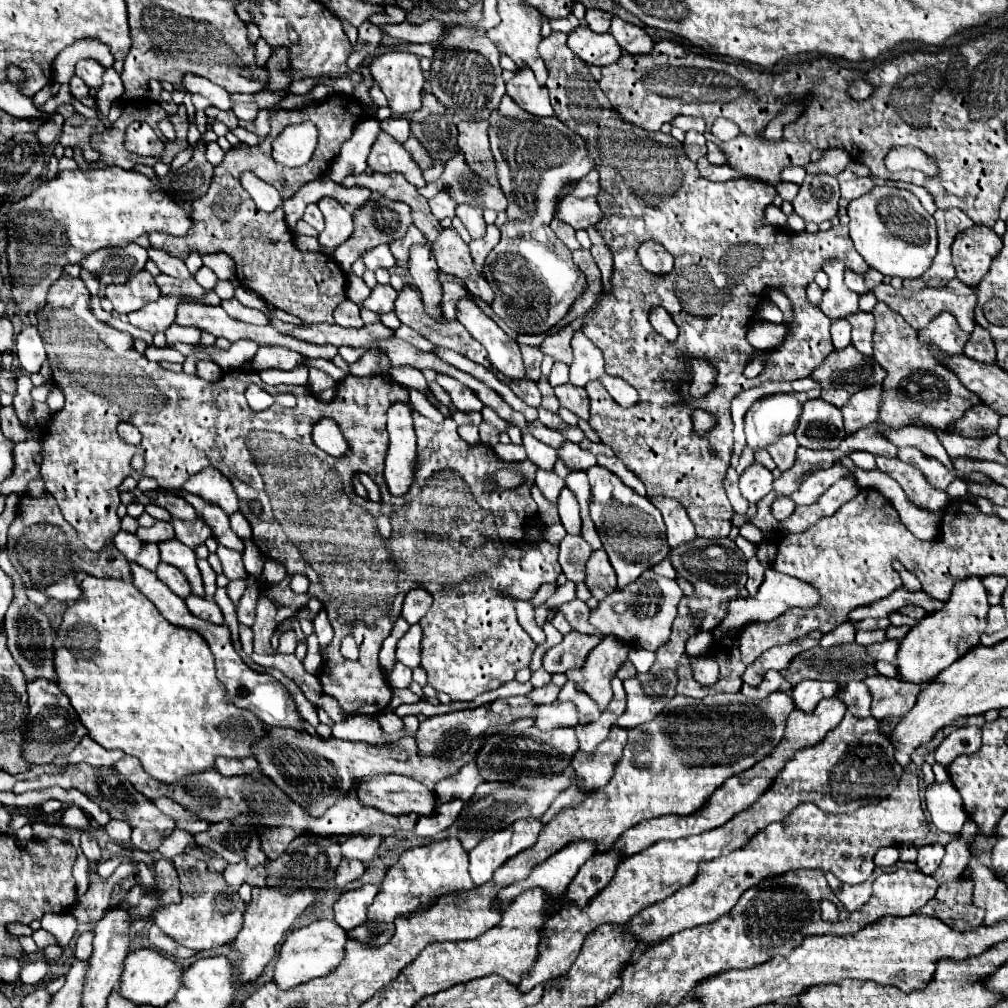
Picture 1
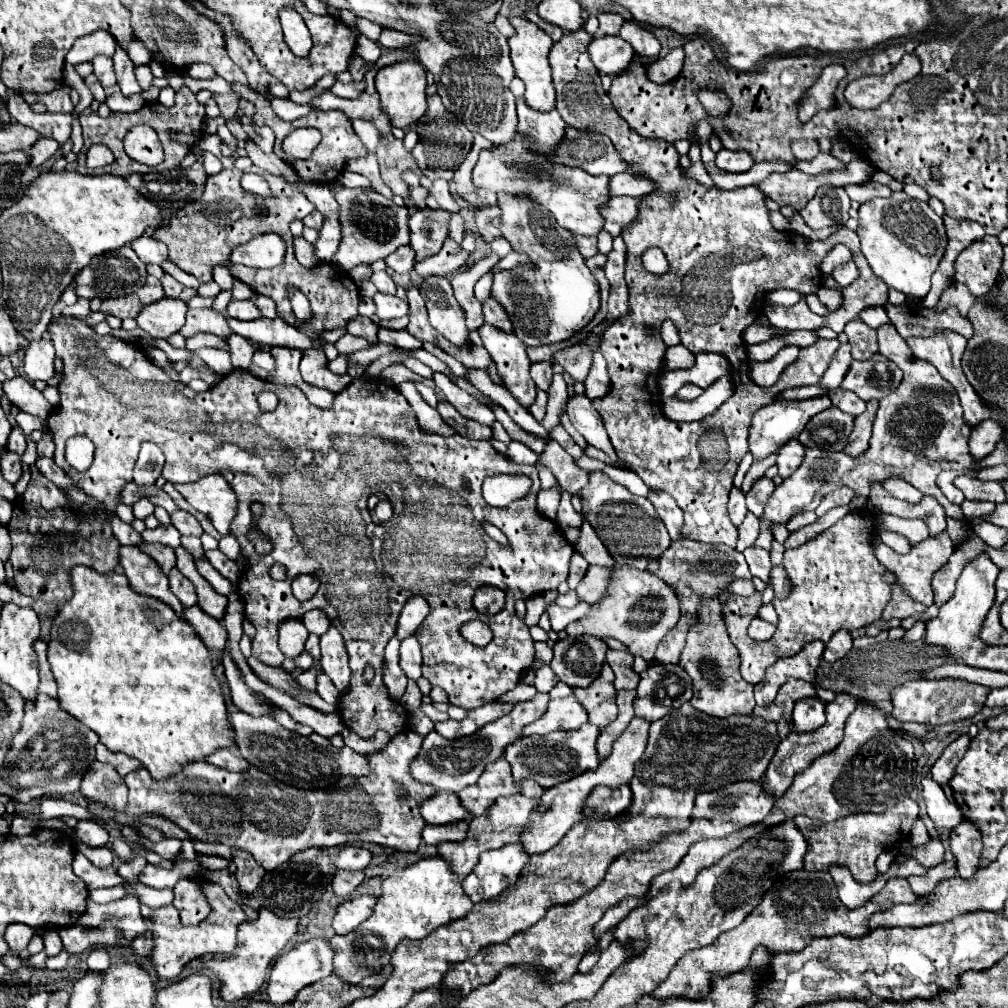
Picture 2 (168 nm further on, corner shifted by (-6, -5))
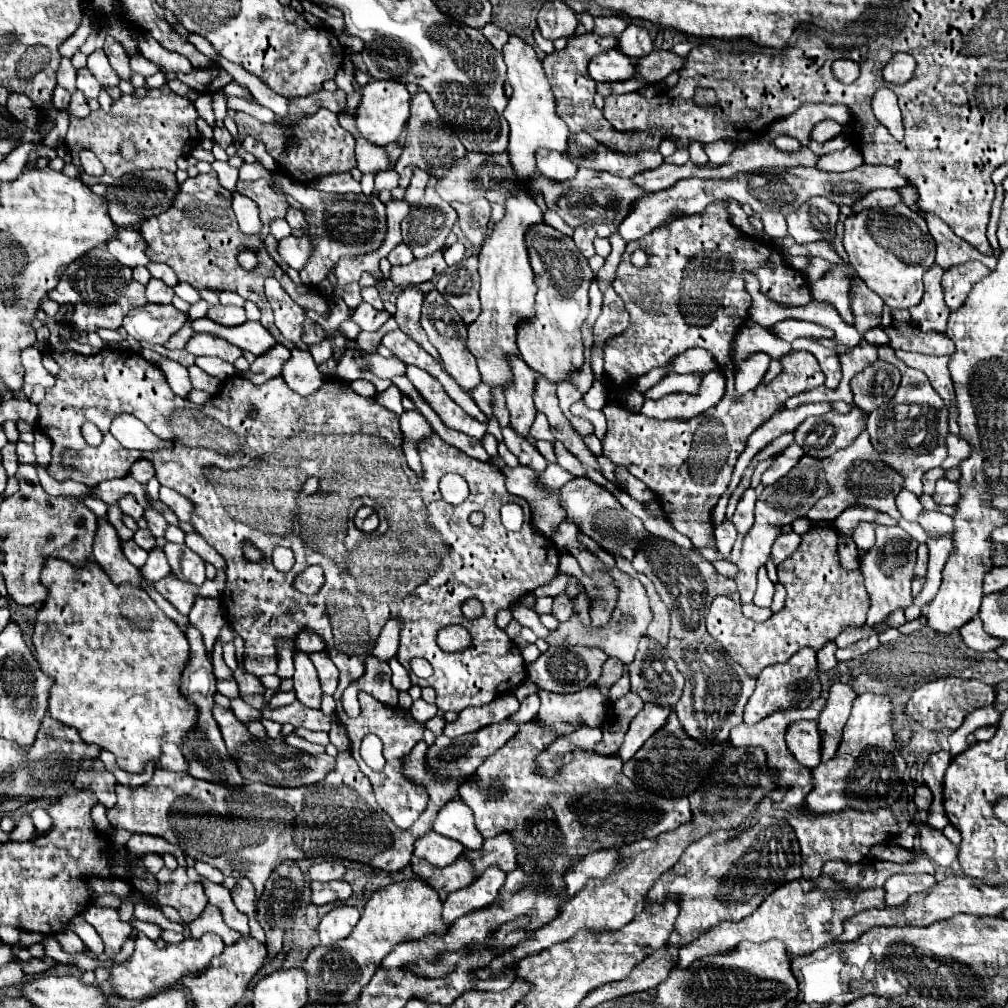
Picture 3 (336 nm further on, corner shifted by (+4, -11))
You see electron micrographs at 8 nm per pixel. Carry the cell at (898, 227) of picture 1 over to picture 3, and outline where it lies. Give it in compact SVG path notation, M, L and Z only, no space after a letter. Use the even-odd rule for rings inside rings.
M896 204L886 210L862 210L858 214L852 214L846 218L844 226L844 250L852 268L866 282L866 286L874 290L892 310L918 304L922 300L922 276L934 264L936 256L936 242L926 228L926 220L908 206Z

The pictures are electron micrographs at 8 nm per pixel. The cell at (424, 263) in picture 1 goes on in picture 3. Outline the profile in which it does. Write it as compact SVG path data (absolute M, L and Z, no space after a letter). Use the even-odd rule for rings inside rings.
M430 290L430 292L424 294L420 326L424 328L428 340L434 344L434 348L440 352L444 370L460 384L462 390L470 392L480 382L480 374L478 374L474 356L470 354L470 350L466 350L466 324L462 322L462 318L458 318L458 312L454 312L444 302L444 298L442 298L442 294L438 290Z

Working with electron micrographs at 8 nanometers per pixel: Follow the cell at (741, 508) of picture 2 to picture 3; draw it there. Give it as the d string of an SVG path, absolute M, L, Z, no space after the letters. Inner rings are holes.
M724 520L722 524L718 524L714 528L714 536L716 536L716 542L718 542L720 558L730 560L730 550L732 550L732 544L736 540L736 528L734 528L732 520Z

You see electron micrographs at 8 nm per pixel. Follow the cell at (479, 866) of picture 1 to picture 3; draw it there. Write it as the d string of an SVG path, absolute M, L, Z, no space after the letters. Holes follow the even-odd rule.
M488 866L472 884L452 892L446 898L444 902L446 922L452 924L456 918L492 904L504 882L506 882L504 870L500 866Z

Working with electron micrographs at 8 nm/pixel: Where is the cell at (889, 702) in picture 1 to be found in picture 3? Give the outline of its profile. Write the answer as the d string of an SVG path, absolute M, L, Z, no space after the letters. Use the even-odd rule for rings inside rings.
M962 678L934 680L934 682L920 686L918 690L914 690L914 694L910 696L910 700L904 706L904 716L918 720L924 728L930 728L936 732L946 730L946 728L956 730L956 728L960 728L960 724L972 710L994 704L994 696L996 696L994 688L980 680L962 680Z

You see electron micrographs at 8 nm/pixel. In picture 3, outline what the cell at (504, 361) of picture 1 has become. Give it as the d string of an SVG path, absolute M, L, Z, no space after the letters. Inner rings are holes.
M518 356L508 358L508 366L512 372L512 380L504 386L504 396L506 396L506 408L510 412L510 426L528 438L530 424L534 422L536 416L536 406L532 400L532 390L534 390L534 370L522 362Z

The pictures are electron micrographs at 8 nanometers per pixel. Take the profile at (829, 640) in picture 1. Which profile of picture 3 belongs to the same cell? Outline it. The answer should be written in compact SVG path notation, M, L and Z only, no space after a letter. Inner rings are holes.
M828 642L828 644L818 652L818 670L820 670L820 672L826 672L826 670L830 670L830 668L836 666L838 660L836 660L834 652L836 652L836 644L834 644L834 642Z

